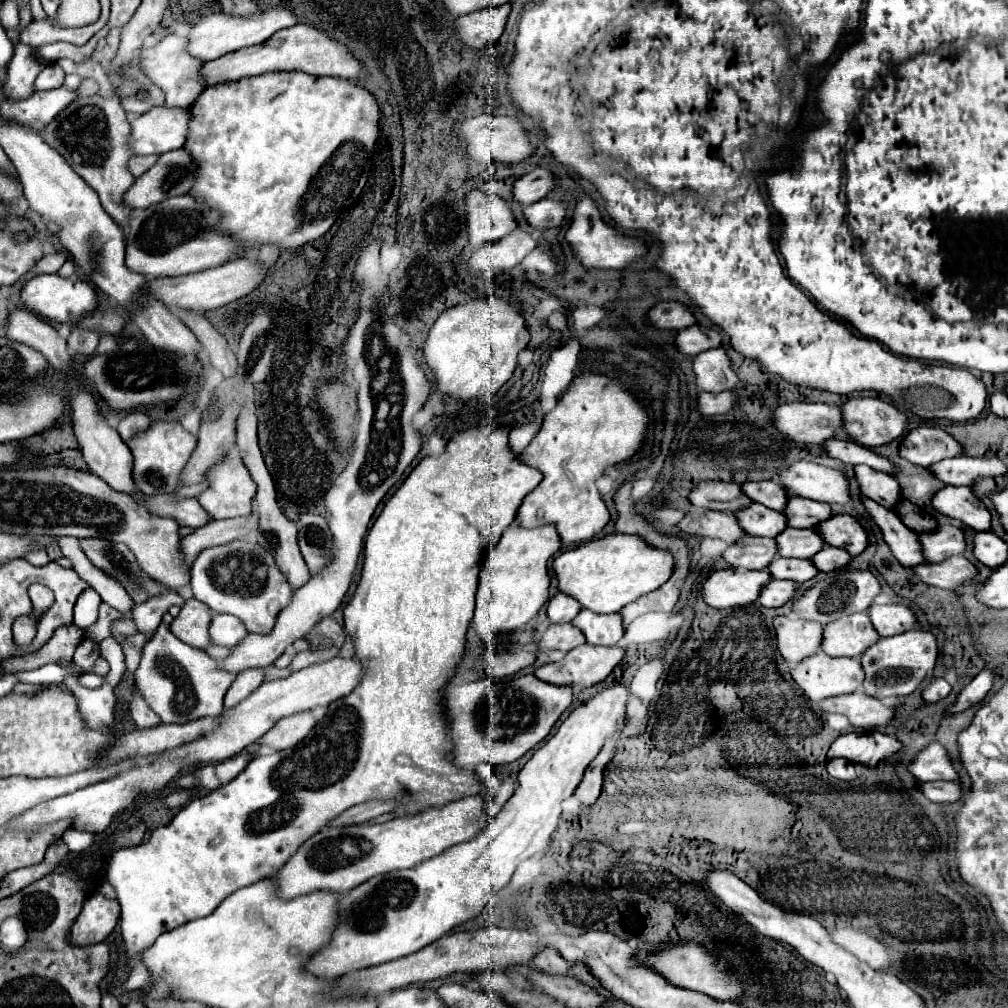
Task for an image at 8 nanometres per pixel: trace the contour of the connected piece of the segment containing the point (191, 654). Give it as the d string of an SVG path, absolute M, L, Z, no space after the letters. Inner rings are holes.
M164 622L146 642L136 670L136 686L162 722L190 722L192 718L220 714L220 710L224 710L224 694L234 680L236 674L224 670L220 660L178 640Z

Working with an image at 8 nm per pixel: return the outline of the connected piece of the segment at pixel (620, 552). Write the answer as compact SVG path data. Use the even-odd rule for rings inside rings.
M612 532L602 538L588 540L574 550L562 552L554 560L558 590L576 598L582 608L596 610L598 614L620 612L626 604L658 590L672 578L674 568L676 560L670 550L648 544L640 534L624 532Z

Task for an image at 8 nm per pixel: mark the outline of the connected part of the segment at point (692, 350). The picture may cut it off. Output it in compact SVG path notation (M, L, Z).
M700 324L680 330L676 336L678 350L682 350L684 354L690 354L690 356L696 356L696 354L710 350L710 348L718 348L718 346L722 346L722 342L724 342L724 338L718 330L700 326Z

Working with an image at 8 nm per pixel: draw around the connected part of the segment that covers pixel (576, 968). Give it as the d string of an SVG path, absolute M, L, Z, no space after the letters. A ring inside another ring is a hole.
M568 962L568 966L570 966L570 968L568 968L570 974L572 974L580 984L588 986L594 994L602 996L604 1000L606 1000L606 998L608 998L608 1000L614 1000L614 994L600 984L600 980L592 974L592 970L590 970L588 966L584 966L584 962Z

